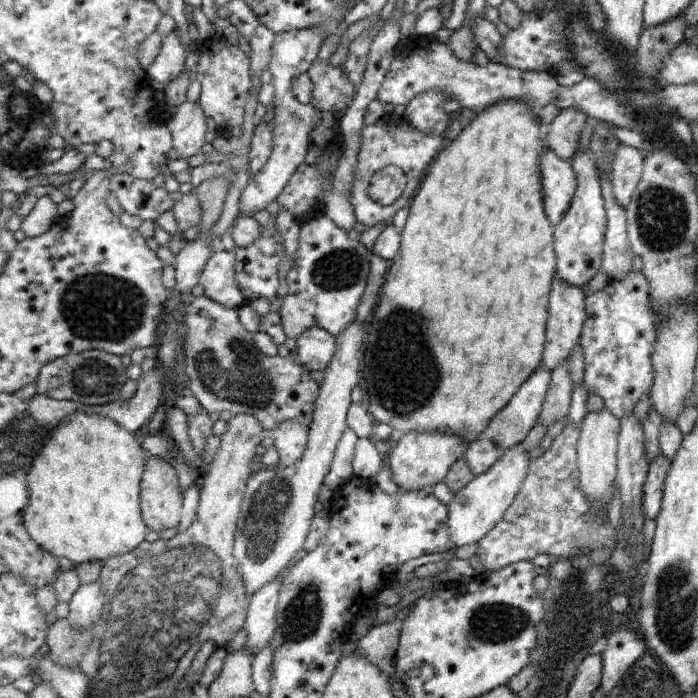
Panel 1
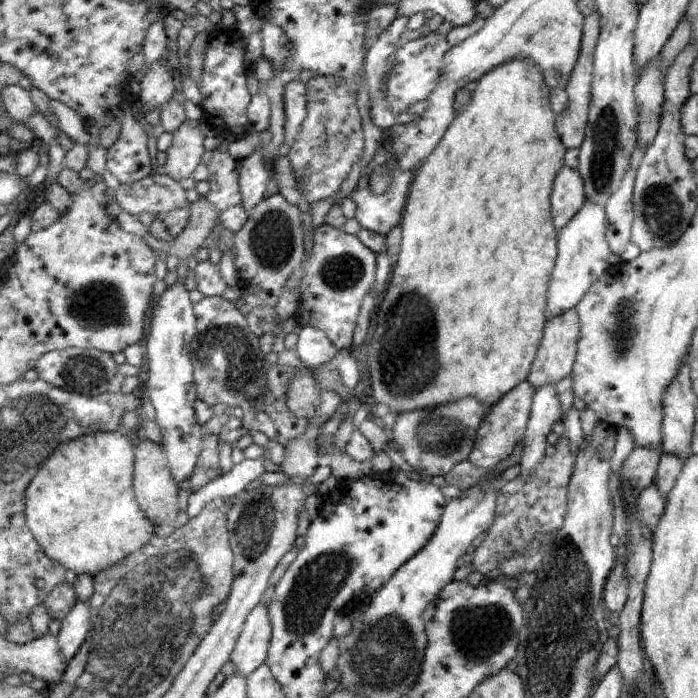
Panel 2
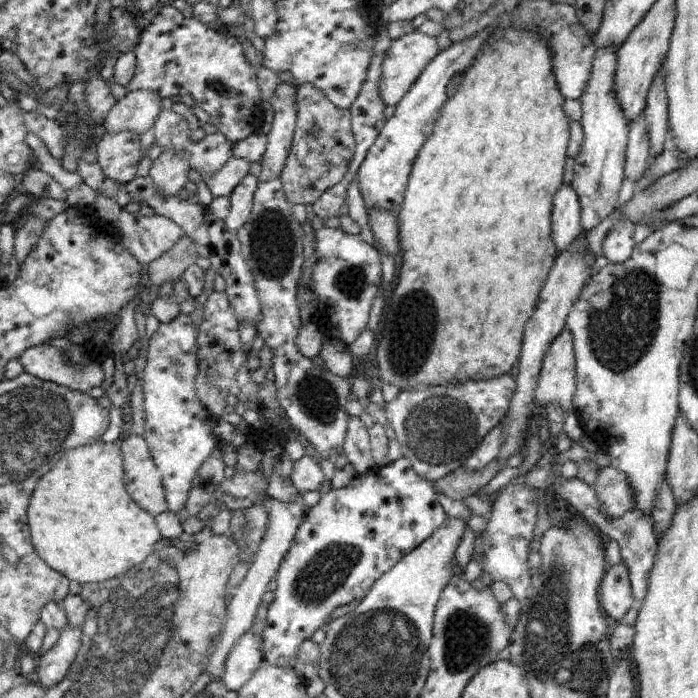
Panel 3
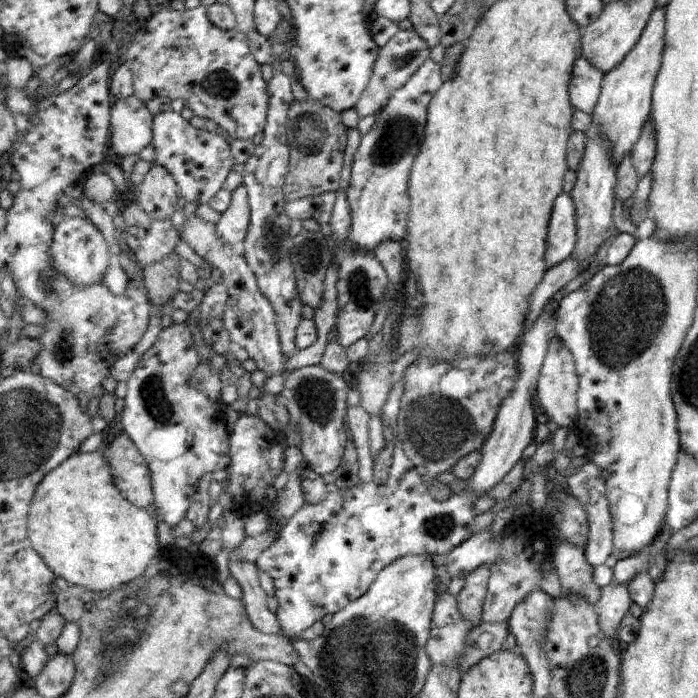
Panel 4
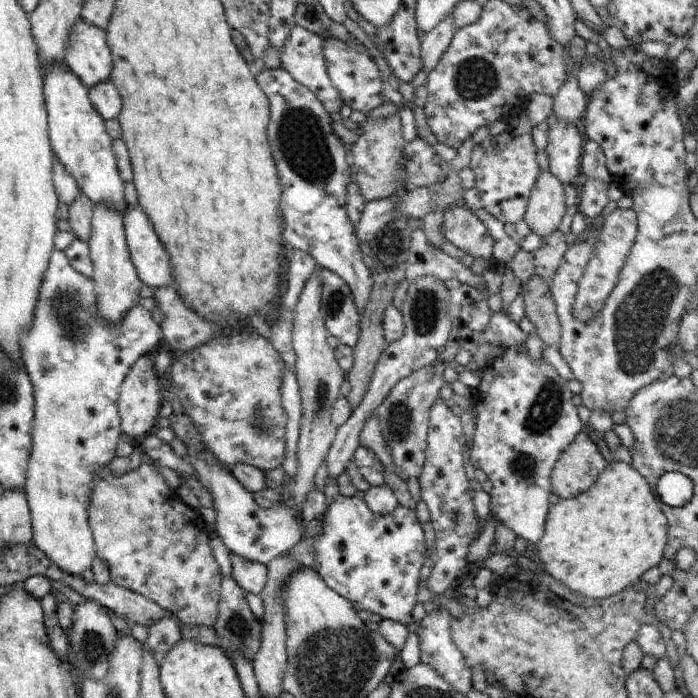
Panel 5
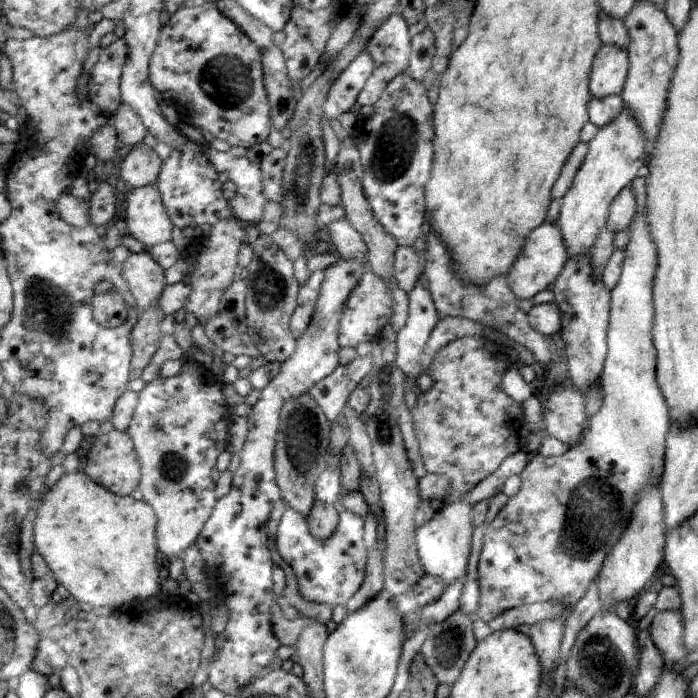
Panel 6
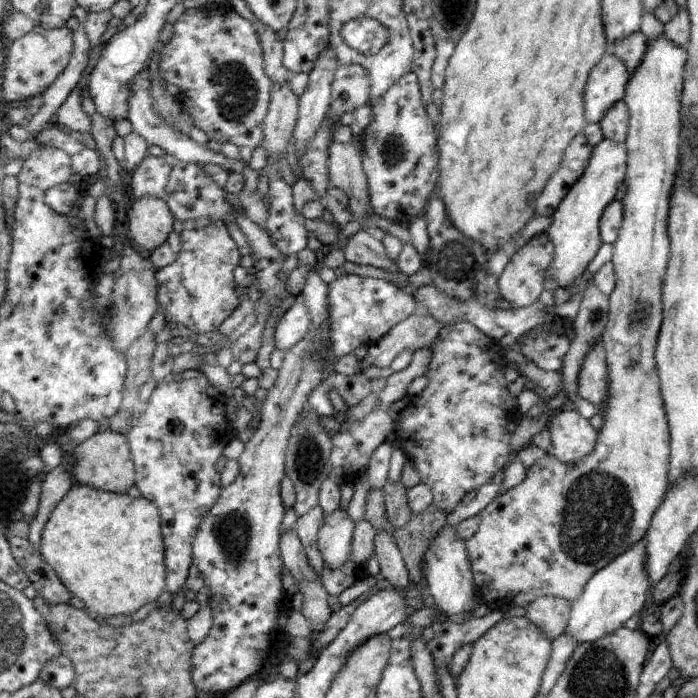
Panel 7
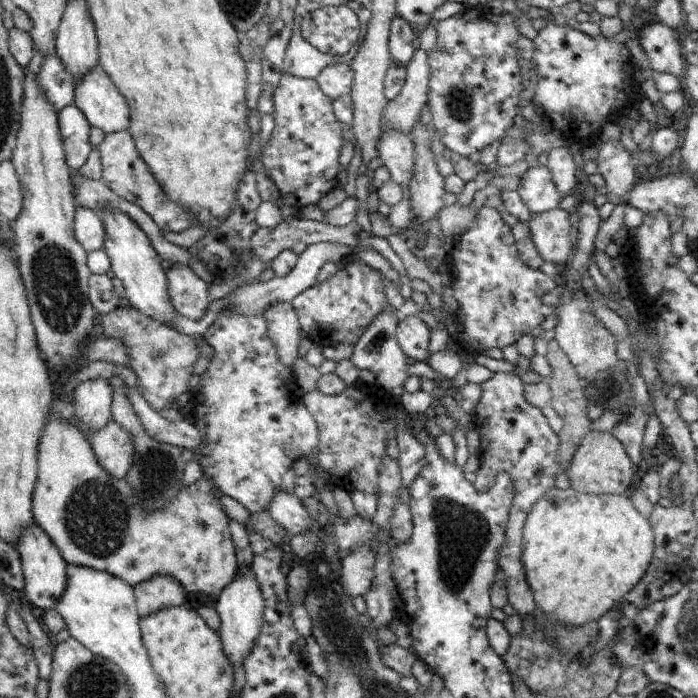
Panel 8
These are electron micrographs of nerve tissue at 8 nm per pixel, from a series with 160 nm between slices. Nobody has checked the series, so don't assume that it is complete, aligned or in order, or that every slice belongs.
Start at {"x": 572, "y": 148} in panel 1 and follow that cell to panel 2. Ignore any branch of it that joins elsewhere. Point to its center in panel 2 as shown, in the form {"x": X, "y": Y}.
{"x": 572, "y": 125}

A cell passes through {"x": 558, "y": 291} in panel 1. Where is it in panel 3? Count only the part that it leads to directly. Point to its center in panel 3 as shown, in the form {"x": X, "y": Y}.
{"x": 558, "y": 384}

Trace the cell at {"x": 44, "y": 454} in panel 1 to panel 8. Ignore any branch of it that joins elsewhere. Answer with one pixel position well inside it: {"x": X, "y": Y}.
{"x": 580, "y": 553}

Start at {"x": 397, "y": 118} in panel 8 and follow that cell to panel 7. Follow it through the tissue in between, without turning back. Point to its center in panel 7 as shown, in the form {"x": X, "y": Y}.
{"x": 275, "y": 50}

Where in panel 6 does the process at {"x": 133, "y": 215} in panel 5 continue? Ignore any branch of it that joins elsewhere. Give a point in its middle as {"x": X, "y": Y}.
{"x": 545, "y": 254}

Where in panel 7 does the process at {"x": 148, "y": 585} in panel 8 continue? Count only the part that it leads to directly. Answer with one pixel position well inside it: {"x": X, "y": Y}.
{"x": 552, "y": 614}

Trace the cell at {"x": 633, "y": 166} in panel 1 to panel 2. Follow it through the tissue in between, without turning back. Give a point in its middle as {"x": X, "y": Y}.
{"x": 620, "y": 211}

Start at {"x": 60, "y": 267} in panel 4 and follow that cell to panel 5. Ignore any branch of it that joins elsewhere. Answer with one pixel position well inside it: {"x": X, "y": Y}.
{"x": 597, "y": 278}

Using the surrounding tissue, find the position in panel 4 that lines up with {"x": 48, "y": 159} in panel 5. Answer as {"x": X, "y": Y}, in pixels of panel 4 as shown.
{"x": 649, "y": 159}

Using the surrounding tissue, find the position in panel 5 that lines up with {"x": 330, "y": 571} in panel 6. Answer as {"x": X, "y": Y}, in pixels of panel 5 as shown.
{"x": 367, "y": 571}

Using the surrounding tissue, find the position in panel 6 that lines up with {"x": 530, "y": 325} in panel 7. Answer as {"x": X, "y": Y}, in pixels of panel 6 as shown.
{"x": 530, "y": 325}

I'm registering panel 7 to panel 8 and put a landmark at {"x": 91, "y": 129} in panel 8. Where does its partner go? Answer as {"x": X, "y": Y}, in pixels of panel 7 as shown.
{"x": 606, "y": 129}

